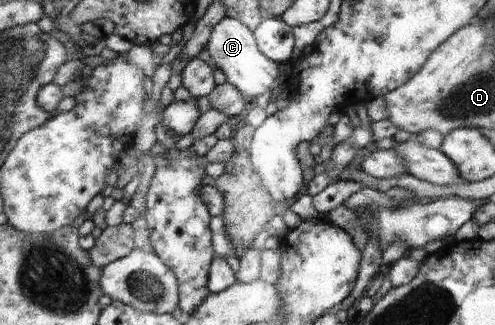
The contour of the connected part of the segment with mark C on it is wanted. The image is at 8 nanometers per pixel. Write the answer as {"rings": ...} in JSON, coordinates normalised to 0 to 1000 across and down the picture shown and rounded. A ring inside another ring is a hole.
{"rings":[[[461,49],[446,58],[428,89],[416,151],[436,194],[436,206],[455,225],[459,252],[495,298],[521,298],[541,274],[568,265],[558,246],[562,243],[560,194],[545,188],[521,151],[511,98],[479,58]]]}

